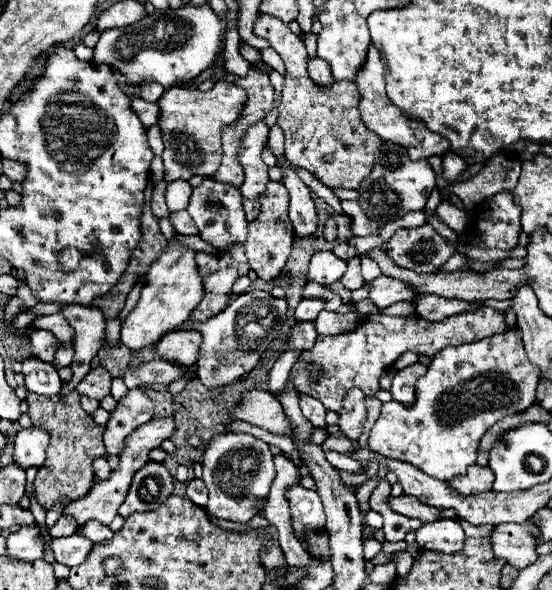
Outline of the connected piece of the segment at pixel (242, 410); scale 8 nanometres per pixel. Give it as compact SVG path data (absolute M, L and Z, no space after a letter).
M254 390L254 392L248 392L246 396L242 396L242 402L238 404L238 408L234 408L232 418L250 422L272 434L290 436L290 422L286 420L276 396L270 392Z

